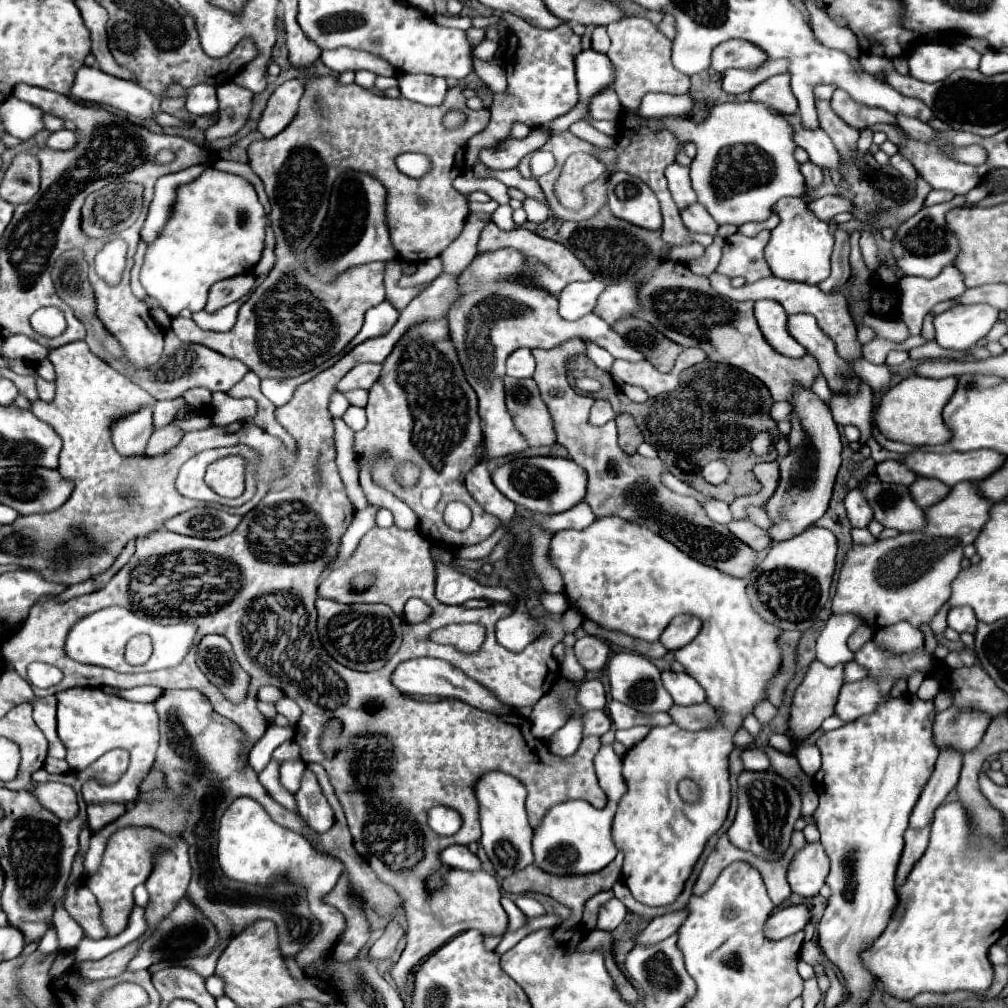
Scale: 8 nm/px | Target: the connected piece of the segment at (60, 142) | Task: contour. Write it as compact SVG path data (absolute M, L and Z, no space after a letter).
M58 130L58 132L52 132L46 146L52 148L52 150L68 150L76 144L76 136L72 130Z

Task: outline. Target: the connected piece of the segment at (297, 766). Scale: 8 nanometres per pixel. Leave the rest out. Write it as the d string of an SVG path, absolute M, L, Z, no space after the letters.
M302 760L282 762L280 764L280 782L282 782L282 786L294 794L300 788L300 778L302 778L304 770L306 770L306 766L304 766Z

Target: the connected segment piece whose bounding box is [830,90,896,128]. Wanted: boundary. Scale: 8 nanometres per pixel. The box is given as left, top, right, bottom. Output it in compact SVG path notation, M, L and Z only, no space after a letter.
M836 90L830 100L832 110L852 128L864 128L870 124L896 124L896 118L880 108L868 108L862 104L856 104L844 90Z

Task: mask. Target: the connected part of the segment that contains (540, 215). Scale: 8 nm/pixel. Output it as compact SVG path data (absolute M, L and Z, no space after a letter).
M526 196L522 206L524 206L530 222L544 222L550 216L550 204L546 200L536 200L536 198Z

